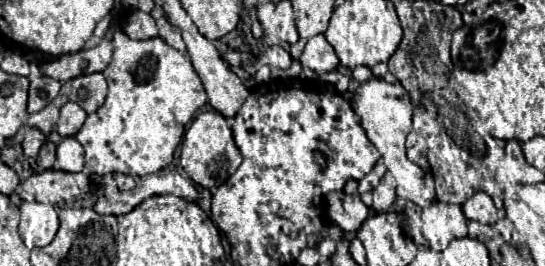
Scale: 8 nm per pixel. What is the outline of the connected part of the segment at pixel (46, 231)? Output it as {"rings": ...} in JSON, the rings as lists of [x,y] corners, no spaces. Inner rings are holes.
{"rings":[[[40,202],[20,204],[20,224],[18,234],[28,250],[36,246],[48,246],[58,230],[58,208]]]}

